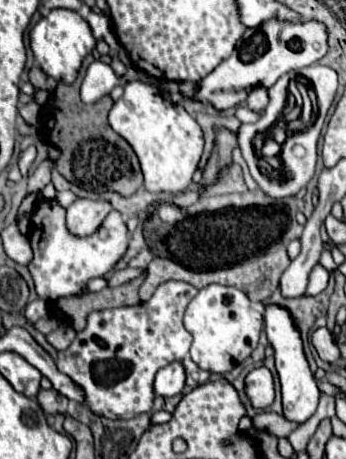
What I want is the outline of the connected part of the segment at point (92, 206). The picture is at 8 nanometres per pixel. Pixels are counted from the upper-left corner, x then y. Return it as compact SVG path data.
M77 199L67 207L67 229L81 237L95 233L111 209L109 201Z

